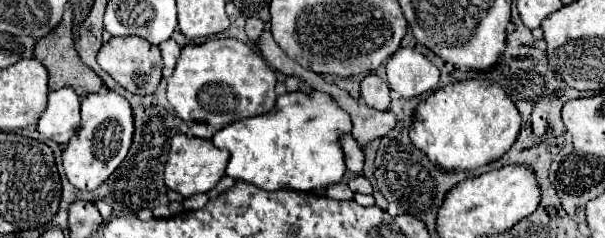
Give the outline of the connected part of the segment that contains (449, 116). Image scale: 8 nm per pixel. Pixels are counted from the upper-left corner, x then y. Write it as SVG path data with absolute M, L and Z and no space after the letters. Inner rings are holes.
M467 79L467 81L459 81L457 85L447 85L443 89L437 89L427 101L423 101L417 107L409 131L409 139L415 149L425 153L427 159L439 165L443 171L473 171L491 161L497 161L505 151L509 151L509 147L517 139L519 129L521 129L521 117L517 113L517 107L511 103L511 99L495 81Z

